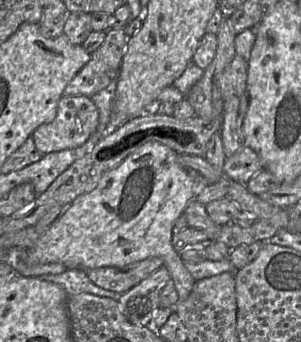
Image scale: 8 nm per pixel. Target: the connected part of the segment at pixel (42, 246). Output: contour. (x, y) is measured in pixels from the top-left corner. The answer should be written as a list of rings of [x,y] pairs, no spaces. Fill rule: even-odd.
[[[149,141],[141,145],[138,149],[128,155],[119,166],[105,173],[98,181],[95,188],[85,194],[77,197],[64,212],[45,230],[35,245],[28,249],[29,259],[32,263],[61,263],[67,270],[82,269],[89,270],[100,267],[124,267],[129,264],[141,261],[150,257],[159,257],[171,275],[172,282],[178,293],[179,301],[185,300],[191,293],[196,281],[185,268],[180,254],[175,250],[172,244],[173,225],[175,221],[183,214],[185,207],[196,196],[196,182],[194,178],[185,171],[178,163],[178,153],[168,146],[156,141]]]

